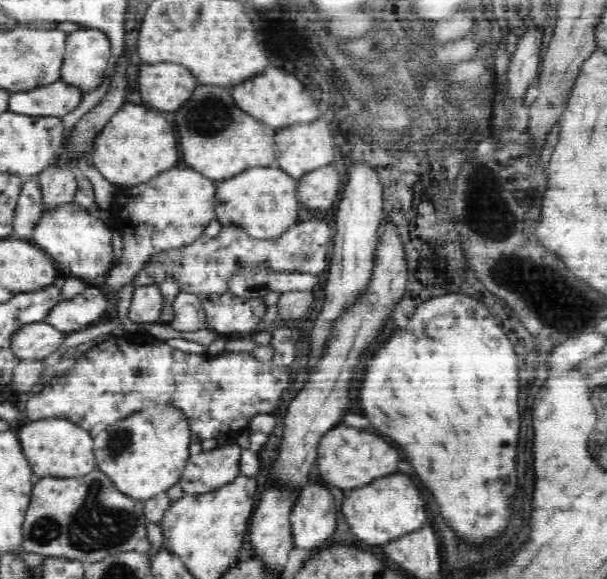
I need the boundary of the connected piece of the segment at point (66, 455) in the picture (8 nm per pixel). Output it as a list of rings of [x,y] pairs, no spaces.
[[[63,418],[29,421],[18,430],[18,440],[36,479],[43,477],[71,478],[97,469],[93,436]]]

